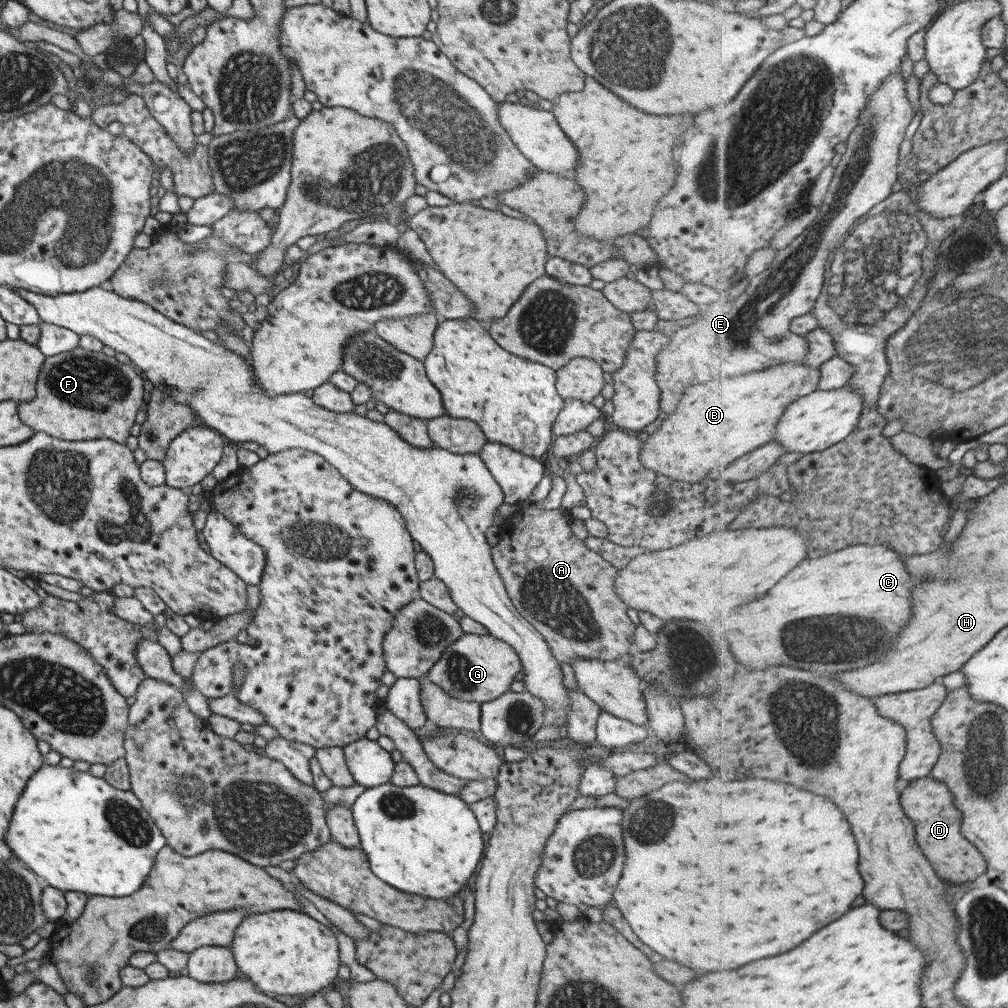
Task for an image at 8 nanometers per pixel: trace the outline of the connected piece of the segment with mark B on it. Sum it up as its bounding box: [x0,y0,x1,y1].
[641,364,821,482]

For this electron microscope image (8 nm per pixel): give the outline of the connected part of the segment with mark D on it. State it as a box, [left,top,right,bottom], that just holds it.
[901,778,987,884]

